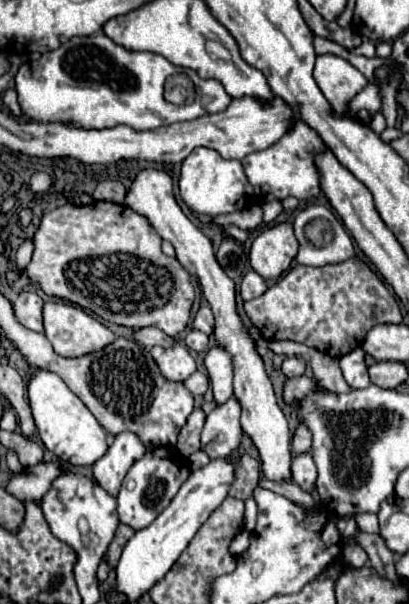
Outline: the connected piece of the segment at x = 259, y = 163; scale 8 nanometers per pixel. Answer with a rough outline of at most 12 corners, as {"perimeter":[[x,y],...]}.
{"perimeter":[[304,121],[272,147],[242,159],[260,205],[320,193]]}

